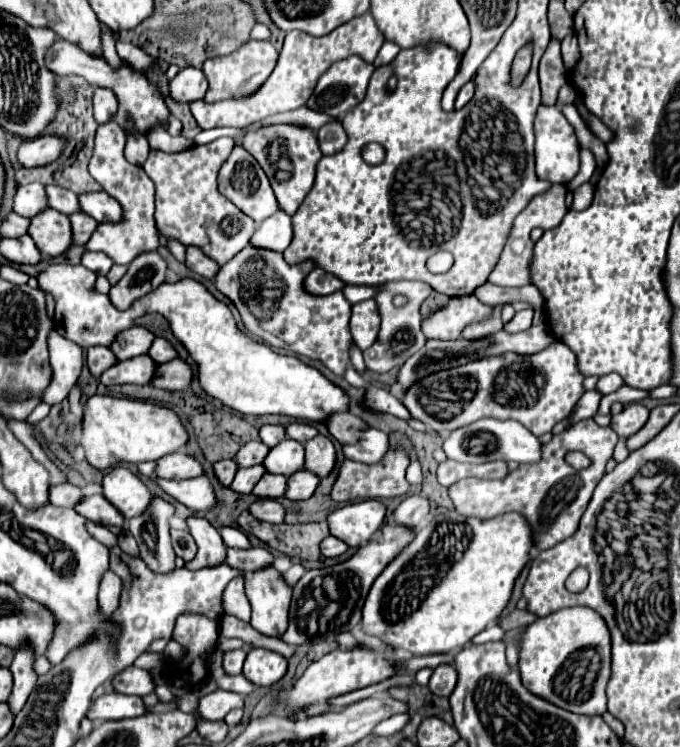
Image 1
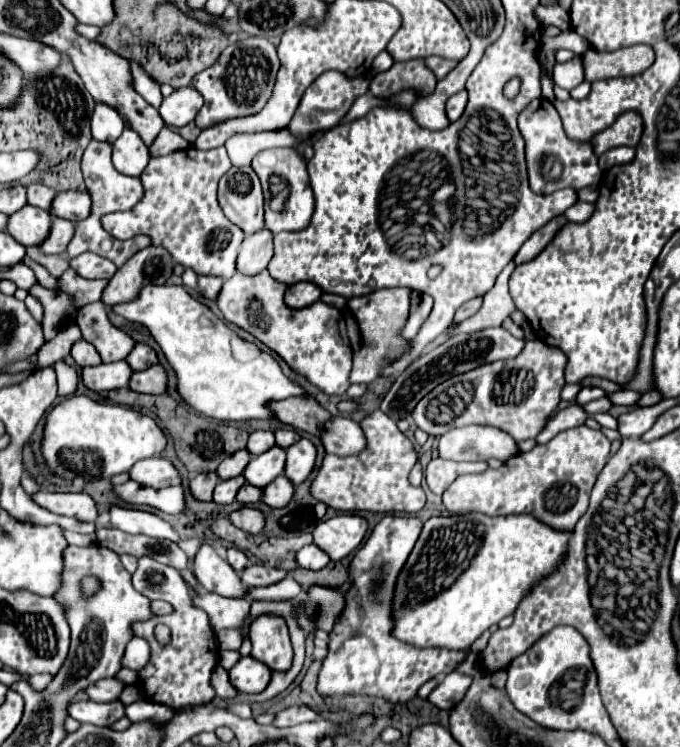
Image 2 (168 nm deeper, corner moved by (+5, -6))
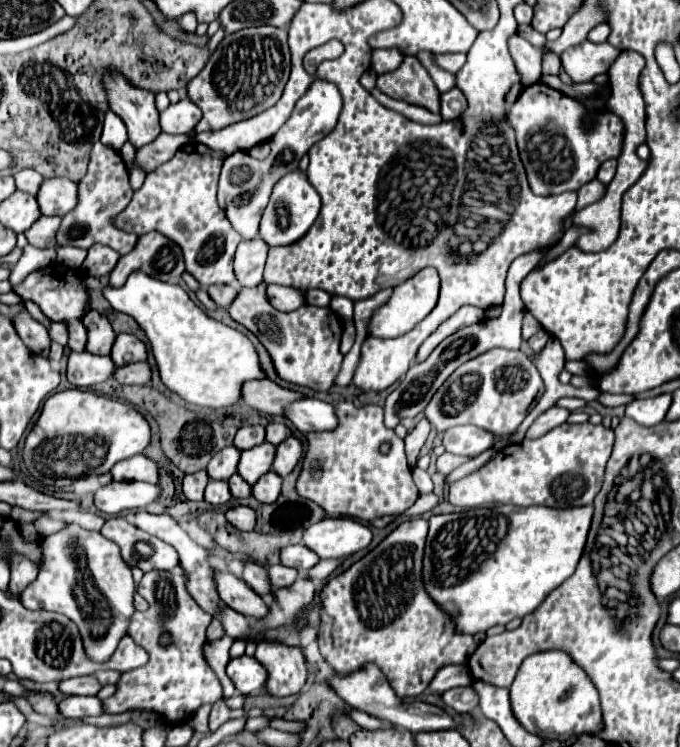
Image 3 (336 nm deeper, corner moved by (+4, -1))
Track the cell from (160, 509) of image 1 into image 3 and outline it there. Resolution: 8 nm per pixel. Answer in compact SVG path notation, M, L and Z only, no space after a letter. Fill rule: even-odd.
M152 570L144 574L138 594L148 602L146 612L136 612L130 618L126 634L148 652L148 662L142 668L122 672L116 682L116 694L102 700L104 714L122 712L152 712L168 726L186 722L200 706L214 704L222 698L222 686L216 674L210 670L202 656L202 646L206 644L206 628L210 616L200 610L200 606L190 598L184 586L184 574L172 574L162 570ZM168 632L170 644L162 646L160 636Z

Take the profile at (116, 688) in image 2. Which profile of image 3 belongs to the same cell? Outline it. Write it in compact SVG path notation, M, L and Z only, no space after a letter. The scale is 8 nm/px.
M94 676L68 678L58 684L58 690L68 696L96 696L96 692L100 690L100 682Z

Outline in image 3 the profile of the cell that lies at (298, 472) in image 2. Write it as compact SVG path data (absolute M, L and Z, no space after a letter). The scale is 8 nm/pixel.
M294 436L286 438L284 442L280 442L276 446L276 458L274 458L274 466L272 466L274 472L282 478L288 476L294 470L294 466L298 464L300 456L302 456L302 444Z

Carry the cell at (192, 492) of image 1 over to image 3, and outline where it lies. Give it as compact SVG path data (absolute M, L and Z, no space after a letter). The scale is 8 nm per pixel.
M110 482L96 490L94 506L104 514L138 510L154 502L160 494L158 484L148 482Z

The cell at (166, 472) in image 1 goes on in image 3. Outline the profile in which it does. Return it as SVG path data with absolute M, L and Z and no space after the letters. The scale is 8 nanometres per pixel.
M138 454L138 456L132 456L132 458L126 458L122 462L116 462L110 470L112 474L112 480L114 482L128 482L128 480L142 480L142 482L150 482L150 484L156 484L158 482L158 468L156 464Z

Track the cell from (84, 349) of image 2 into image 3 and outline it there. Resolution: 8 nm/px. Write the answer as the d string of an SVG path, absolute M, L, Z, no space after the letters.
M50 264L46 268L38 268L32 274L28 274L28 278L24 282L20 282L18 286L12 288L22 302L32 300L34 304L38 304L38 308L42 310L42 314L46 318L50 318L52 322L66 322L68 324L68 346L74 352L82 352L86 346L86 328L82 324L82 320L78 318L76 312L88 312L88 292L82 280L80 270L62 266L62 264Z

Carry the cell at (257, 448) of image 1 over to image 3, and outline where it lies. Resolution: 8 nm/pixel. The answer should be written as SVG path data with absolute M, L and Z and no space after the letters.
M228 446L228 448L222 448L218 454L214 454L214 458L208 462L208 476L212 480L228 480L234 472L236 472L236 466L238 466L238 460L240 460L240 450L236 446Z

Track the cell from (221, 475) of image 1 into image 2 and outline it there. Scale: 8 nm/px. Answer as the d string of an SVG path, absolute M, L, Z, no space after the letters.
M203 473L195 475L191 479L191 493L199 501L211 501L213 499L213 489L219 483L219 477L215 473Z

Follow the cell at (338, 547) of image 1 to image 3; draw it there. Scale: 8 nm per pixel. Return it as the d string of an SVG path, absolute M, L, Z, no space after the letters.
M304 544L286 546L286 548L282 548L282 554L280 554L280 564L296 568L298 572L310 570L316 562L318 562L316 554L310 554L310 550Z

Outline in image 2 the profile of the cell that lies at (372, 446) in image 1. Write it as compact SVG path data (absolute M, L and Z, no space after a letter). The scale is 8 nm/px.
M333 417L329 421L329 431L321 435L321 441L325 445L325 451L337 457L357 455L365 449L365 433L355 421L347 417Z

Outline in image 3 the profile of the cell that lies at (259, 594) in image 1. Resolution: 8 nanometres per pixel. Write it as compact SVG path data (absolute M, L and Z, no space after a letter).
M260 642L254 658L266 668L266 694L284 698L302 690L308 678L308 668L298 648L288 648L284 644L274 642Z

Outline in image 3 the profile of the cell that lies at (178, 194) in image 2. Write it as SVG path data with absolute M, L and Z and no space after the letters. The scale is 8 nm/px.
M188 142L170 162L146 176L144 186L134 192L132 202L114 220L114 224L124 232L142 236L150 230L158 230L160 234L172 238L184 252L186 270L202 286L236 282L232 260L242 238L230 226L224 210L216 202L218 176L224 158L224 152L210 150L200 142Z

